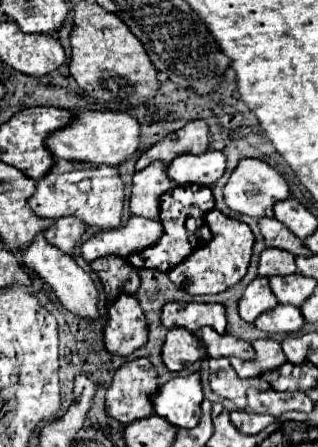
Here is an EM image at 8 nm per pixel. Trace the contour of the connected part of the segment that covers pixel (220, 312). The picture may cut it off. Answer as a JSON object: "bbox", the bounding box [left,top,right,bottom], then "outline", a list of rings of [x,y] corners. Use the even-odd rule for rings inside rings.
{"bbox":[162,303,226,333],"outline":[[[166,303],[162,309],[164,327],[184,327],[196,333],[208,325],[218,333],[226,333],[226,309],[220,303]]]}

